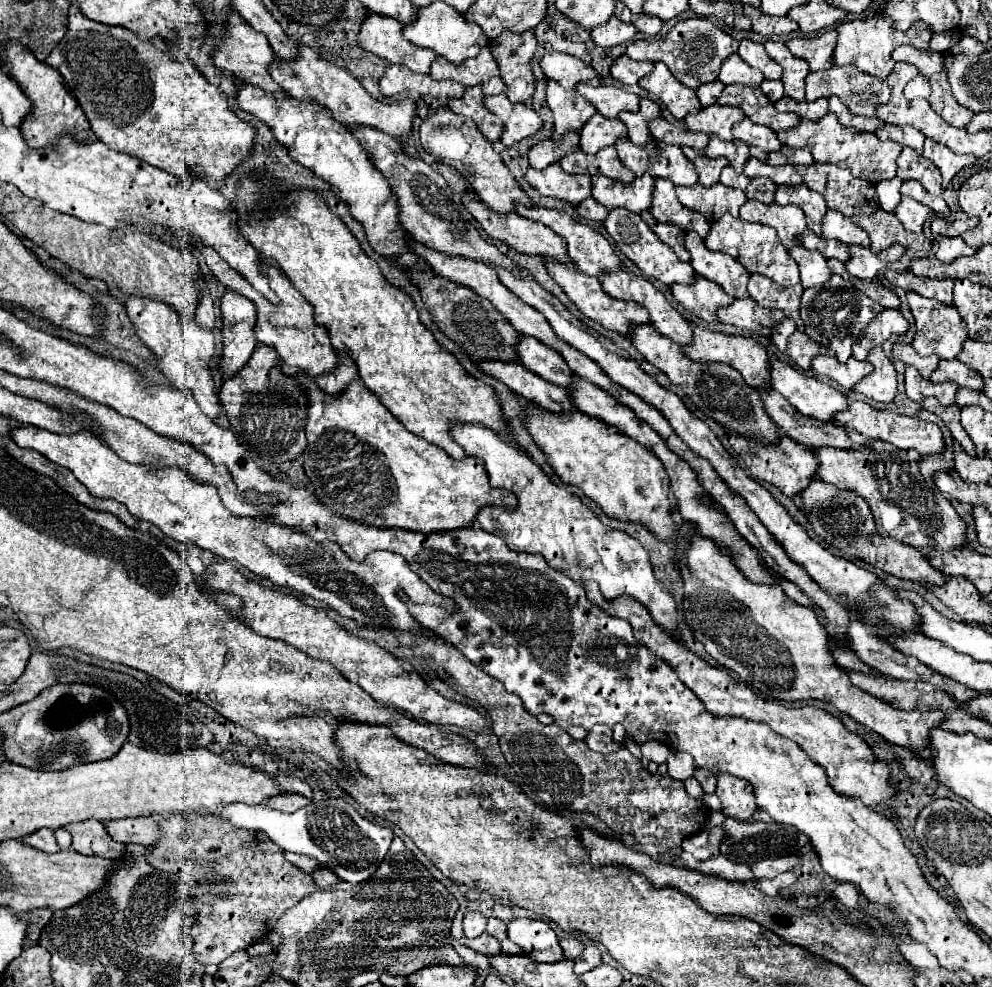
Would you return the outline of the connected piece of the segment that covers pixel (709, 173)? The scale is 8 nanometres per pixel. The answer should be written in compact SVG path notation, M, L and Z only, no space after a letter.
M683 148L683 154L695 164L697 174L699 174L699 182L703 186L711 186L711 184L719 182L719 174L727 166L725 158L707 158L707 156L695 154L693 148Z

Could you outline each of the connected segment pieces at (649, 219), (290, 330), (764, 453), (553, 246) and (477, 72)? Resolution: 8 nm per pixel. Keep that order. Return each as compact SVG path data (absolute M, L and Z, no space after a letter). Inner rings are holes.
M649 210L641 212L641 218L649 224L649 228L659 236L659 240L663 240L667 246L671 246L675 250L675 254L679 256L679 260L689 262L689 252L685 250L685 232L681 232L681 228L673 226L673 224L661 224L659 220L653 220L653 214Z
M201 248L199 252L203 254L207 266L211 268L211 272L219 284L223 284L227 290L233 290L233 292L249 298L255 304L255 308L257 308L255 338L261 344L273 346L275 352L279 354L279 358L287 364L287 368L299 368L299 370L307 372L309 376L319 376L321 372L329 372L337 364L337 354L329 342L329 334L327 334L325 326L321 326L313 320L313 306L293 288L293 284L281 270L261 264L261 270L269 278L271 290L279 296L279 302L273 304L273 302L265 300L265 296L261 296L253 286L249 286L249 282L239 272L229 268L229 264L225 264L225 260L221 260L221 256L217 256L217 252L213 252L211 248Z
M737 432L729 434L729 444L735 450L735 454L745 462L745 466L749 468L753 478L765 480L773 486L777 486L785 496L795 496L799 494L809 480L815 476L815 468L817 468L817 458L813 456L813 452L801 444L797 444L795 440L789 440L789 436L781 436L781 444L777 444L777 448L773 448L773 444L757 444L755 440L745 440L745 436L737 436Z
M477 200L477 204L463 204L465 210L481 224L481 228L491 236L491 238L497 238L505 244L509 244L513 250L517 252L525 252L525 254L531 254L531 256L551 256L559 262L565 262L569 264L569 256L567 256L567 250L565 250L565 240L561 240L561 236L557 236L551 228L545 228L545 224L535 224L533 220L527 220L523 216L519 216L517 212L507 212L507 214L501 214L501 212L493 212L489 206L481 204Z
M483 48L479 52L479 56L469 58L461 64L449 64L443 56L439 56L433 64L431 64L431 72L429 76L433 80L457 80L465 86L469 84L481 84L483 94L503 94L505 92L505 84L499 76L499 68L493 60L491 48Z

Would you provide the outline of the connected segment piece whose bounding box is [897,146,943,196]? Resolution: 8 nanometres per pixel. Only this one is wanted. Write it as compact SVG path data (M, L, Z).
M905 146L897 158L897 178L901 180L919 180L927 192L941 194L941 172L937 172L937 166L931 160L925 160L921 154L913 152L913 148Z

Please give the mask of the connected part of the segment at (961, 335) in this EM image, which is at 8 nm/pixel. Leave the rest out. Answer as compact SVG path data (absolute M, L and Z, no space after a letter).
M907 292L907 302L915 318L915 338L911 346L921 354L937 354L939 358L953 360L961 352L961 344L969 338L965 332L965 320L961 320L961 314L957 312L955 304L941 304L937 300L929 300L925 296L917 296L917 292Z

